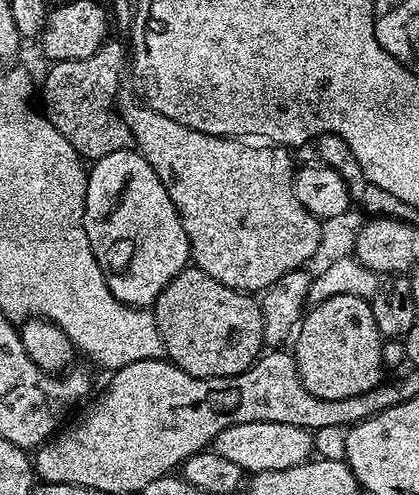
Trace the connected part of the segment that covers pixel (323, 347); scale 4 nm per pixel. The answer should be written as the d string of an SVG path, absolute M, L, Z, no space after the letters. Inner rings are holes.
M334 295L325 301L315 302L315 304L305 312L298 326L298 332L295 334L294 342L295 341L296 349L294 348L294 356L296 358L296 366L300 372L300 378L306 387L306 391L310 391L310 395L318 395L318 399L346 399L350 395L362 395L385 380L386 370L383 366L384 360L382 359L382 347L384 346L385 338L380 336L378 323L374 319L374 311L372 310L371 304L369 304L365 298L359 297L358 295Z

